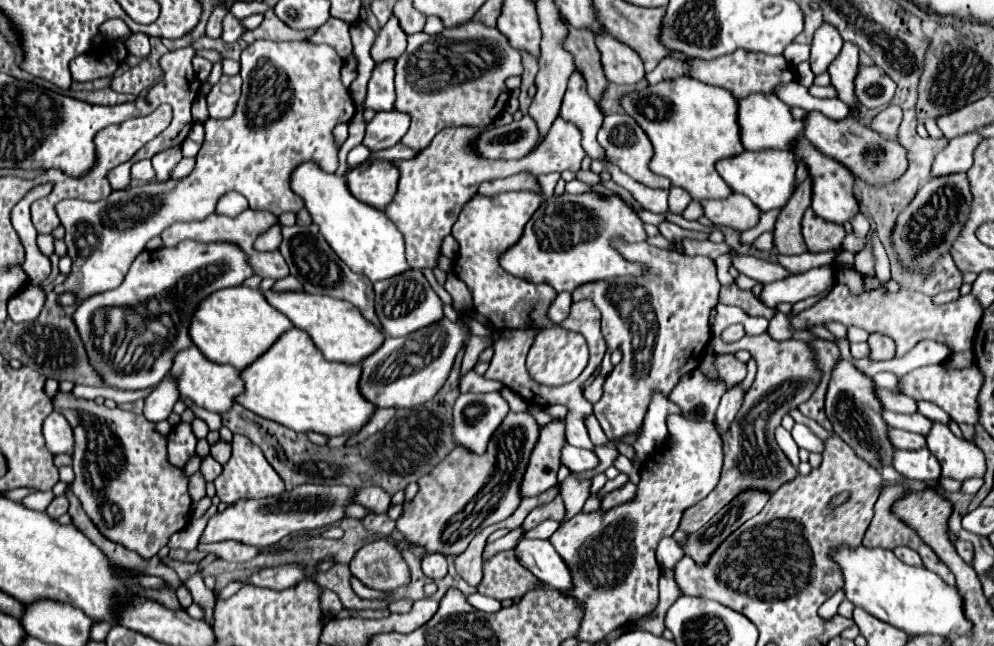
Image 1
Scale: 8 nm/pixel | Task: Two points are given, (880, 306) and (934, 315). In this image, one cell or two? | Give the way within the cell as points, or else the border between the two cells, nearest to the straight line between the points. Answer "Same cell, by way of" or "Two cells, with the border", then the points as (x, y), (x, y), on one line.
Same cell, by way of (907, 318)

